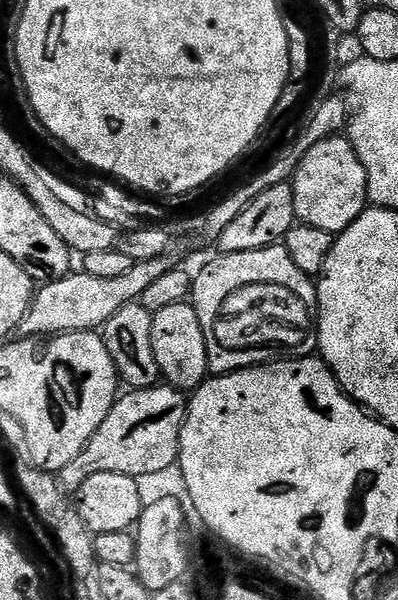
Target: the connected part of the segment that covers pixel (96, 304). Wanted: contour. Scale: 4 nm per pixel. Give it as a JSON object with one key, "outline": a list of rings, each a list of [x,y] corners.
{"outline":[[[161,256],[145,262],[134,262],[130,272],[123,276],[90,276],[83,272],[67,274],[62,280],[45,282],[33,293],[32,303],[22,320],[19,333],[24,336],[51,336],[70,332],[99,331],[126,304],[139,302],[142,292],[158,280],[167,270],[173,269],[174,262],[168,256]]]}

